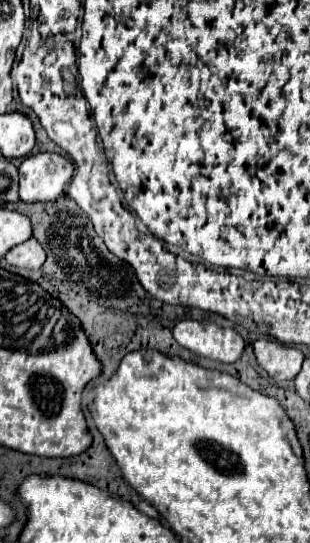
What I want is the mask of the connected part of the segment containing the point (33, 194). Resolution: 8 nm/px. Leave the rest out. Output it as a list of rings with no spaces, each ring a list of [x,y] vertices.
[[[60,153],[30,155],[20,165],[20,199],[54,201],[72,177],[72,163]]]

